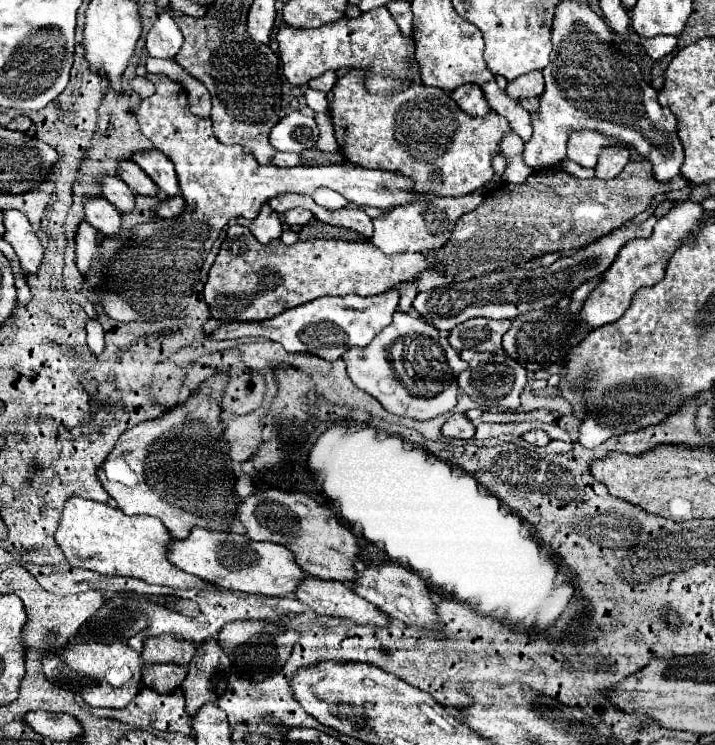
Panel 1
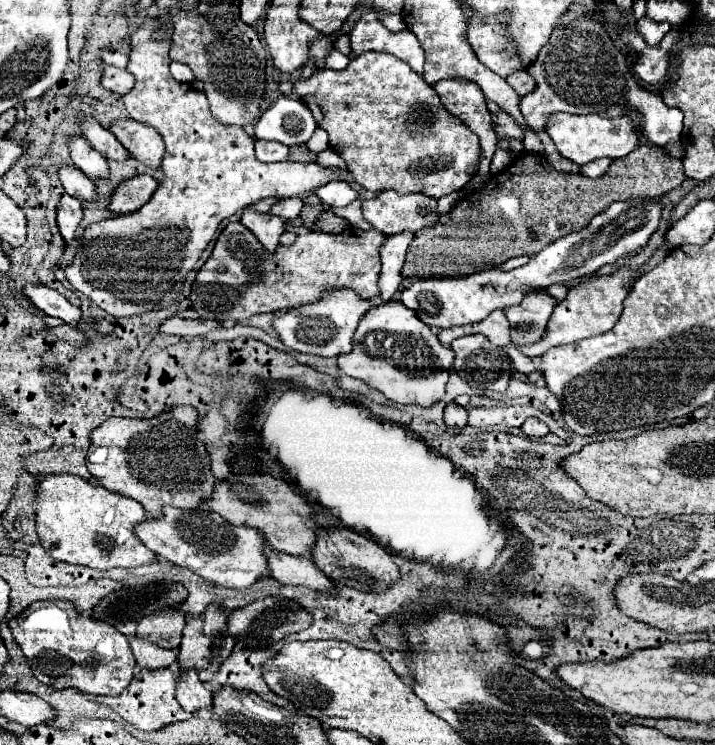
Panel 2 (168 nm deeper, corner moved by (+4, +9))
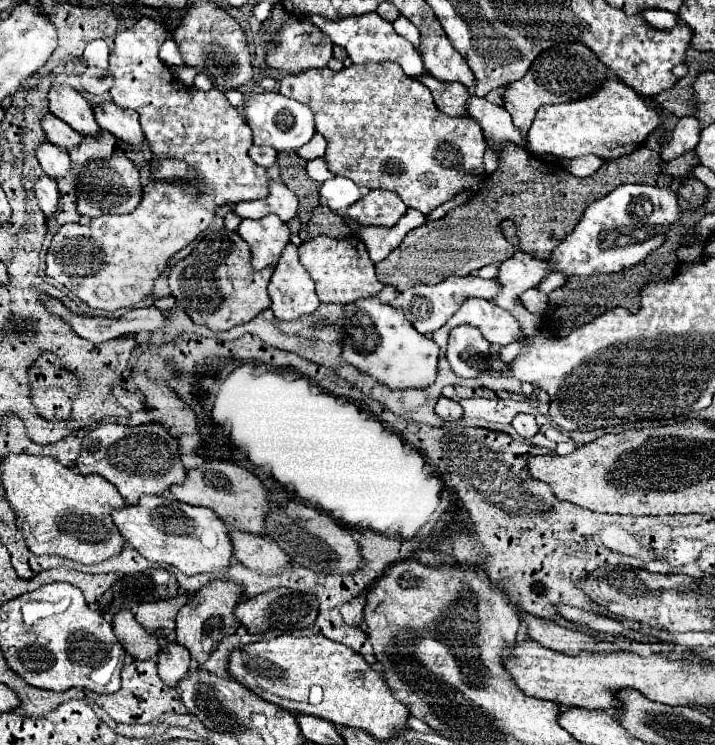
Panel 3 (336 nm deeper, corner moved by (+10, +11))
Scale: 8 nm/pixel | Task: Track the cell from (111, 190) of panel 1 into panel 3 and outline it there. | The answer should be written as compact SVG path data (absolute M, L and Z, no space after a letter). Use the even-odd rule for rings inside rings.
M47 114L41 120L41 126L47 134L47 140L55 146L59 146L61 150L71 150L77 144L81 144L83 136L77 136L77 132L73 132L73 128L69 128L63 120L57 120L53 114Z

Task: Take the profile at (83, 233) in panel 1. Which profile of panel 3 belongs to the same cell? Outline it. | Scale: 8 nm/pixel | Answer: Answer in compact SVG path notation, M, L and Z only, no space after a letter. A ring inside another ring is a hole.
M41 176L33 190L35 190L35 194L37 194L39 208L43 210L43 214L45 214L47 218L53 218L53 214L55 214L57 208L59 208L59 200L61 200L57 182L55 182L53 178L49 178L49 176Z

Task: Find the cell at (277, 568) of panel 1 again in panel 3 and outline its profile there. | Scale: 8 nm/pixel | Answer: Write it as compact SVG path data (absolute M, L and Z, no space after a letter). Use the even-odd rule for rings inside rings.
M169 492L163 496L141 496L137 506L125 506L111 516L123 538L141 556L153 562L171 564L183 574L219 572L227 570L233 562L233 542L223 518L209 508L177 502Z

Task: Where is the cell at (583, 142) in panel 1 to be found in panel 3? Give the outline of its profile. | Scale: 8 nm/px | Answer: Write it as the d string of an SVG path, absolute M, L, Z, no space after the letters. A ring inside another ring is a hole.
M609 78L593 96L555 106L541 106L527 134L529 152L535 156L553 154L559 158L577 158L595 154L603 160L613 160L635 152L643 146L645 138L659 126L659 116L651 110L635 90L623 82Z

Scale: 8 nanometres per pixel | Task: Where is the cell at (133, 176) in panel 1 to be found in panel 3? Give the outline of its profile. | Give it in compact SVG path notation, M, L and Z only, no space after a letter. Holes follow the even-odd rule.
M53 86L49 92L49 110L53 116L69 124L81 136L97 138L101 128L93 118L91 104L69 86Z

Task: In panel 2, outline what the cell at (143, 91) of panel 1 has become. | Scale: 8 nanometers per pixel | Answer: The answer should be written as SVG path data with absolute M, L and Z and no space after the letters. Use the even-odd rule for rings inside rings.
M107 66L103 70L103 76L101 76L101 86L105 90L109 90L109 92L115 92L115 94L123 96L123 94L127 94L135 86L135 78L127 70Z

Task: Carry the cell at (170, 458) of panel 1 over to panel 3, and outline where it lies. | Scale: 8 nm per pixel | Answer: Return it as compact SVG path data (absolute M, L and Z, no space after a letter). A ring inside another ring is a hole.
M111 422L99 424L95 430L85 434L77 468L81 474L99 474L107 478L121 492L125 502L133 506L139 502L141 494L161 496L169 492L173 484L183 484L187 480L187 470L181 462L177 438L157 422L135 428Z

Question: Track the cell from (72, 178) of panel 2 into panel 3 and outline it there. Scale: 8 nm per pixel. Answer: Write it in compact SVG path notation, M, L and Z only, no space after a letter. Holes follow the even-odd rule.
M45 142L41 150L37 150L37 158L41 162L41 168L45 170L47 176L51 178L61 178L67 176L67 172L71 170L71 160L67 152L61 152L61 148L57 148L55 144Z

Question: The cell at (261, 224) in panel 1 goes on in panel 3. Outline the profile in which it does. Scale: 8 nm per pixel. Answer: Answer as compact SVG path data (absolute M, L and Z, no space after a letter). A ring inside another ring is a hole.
M273 214L259 220L243 220L237 232L251 246L251 264L255 270L277 264L283 246L289 242L287 224Z

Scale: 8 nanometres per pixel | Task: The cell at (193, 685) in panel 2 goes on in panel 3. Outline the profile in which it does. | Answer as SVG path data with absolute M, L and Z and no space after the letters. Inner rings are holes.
M171 642L165 648L161 648L159 678L163 680L163 684L169 688L177 688L179 680L183 680L189 672L189 662L191 662L189 652L185 648L181 648L179 644Z

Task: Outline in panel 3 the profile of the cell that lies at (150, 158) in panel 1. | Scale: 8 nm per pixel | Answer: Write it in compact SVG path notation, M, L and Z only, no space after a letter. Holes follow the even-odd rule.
M105 102L101 106L95 106L93 110L95 110L95 120L103 130L111 132L115 138L125 142L133 152L139 152L143 148L145 136L137 112L123 110L113 102Z

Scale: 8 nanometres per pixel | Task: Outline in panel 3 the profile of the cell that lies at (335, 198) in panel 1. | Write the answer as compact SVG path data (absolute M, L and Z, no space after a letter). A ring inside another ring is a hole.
M335 176L321 184L319 196L321 196L321 204L329 206L333 212L343 212L345 208L349 208L353 202L361 198L361 188L349 178Z

